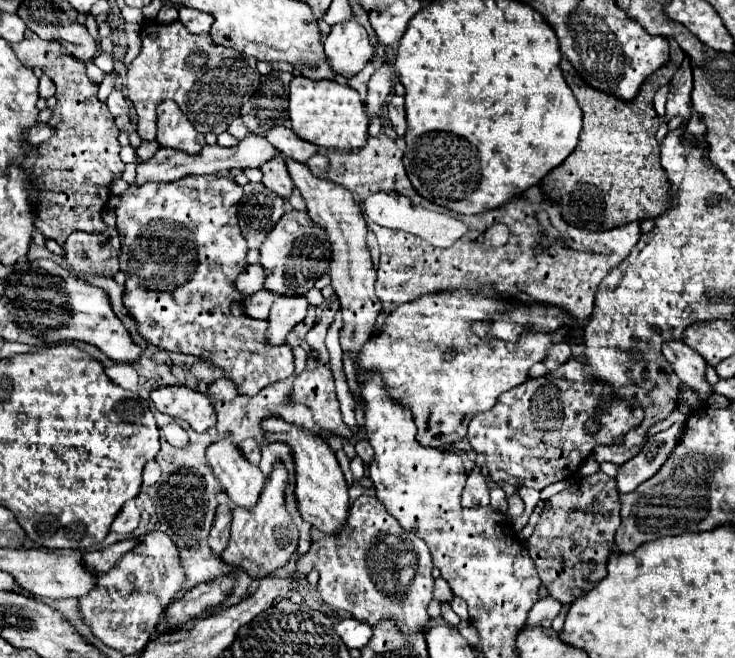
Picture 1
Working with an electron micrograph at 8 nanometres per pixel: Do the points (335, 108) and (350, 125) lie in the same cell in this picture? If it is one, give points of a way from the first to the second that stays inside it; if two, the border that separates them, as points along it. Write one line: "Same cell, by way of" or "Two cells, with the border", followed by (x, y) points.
Same cell, by way of (352, 123)

